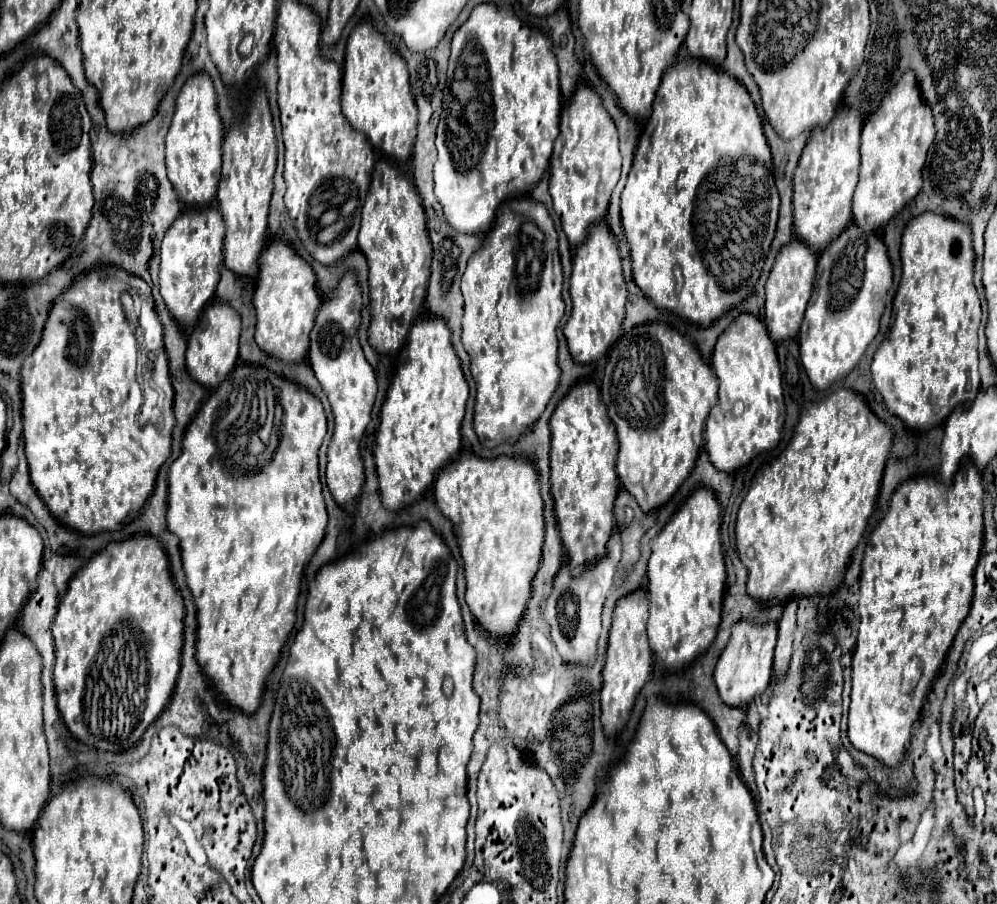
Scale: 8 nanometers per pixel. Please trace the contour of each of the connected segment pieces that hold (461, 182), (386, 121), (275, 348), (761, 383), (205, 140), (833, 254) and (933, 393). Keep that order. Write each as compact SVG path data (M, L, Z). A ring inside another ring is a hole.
M477 5L469 19L453 33L451 41L451 57L447 69L447 81L443 89L443 113L437 127L437 151L439 159L435 163L435 197L443 205L445 219L453 229L459 233L487 233L491 229L491 219L495 219L495 209L503 199L511 199L515 195L527 195L533 191L535 183L549 167L549 157L553 149L553 141L559 135L559 111L561 111L561 91L559 91L559 69L557 59L553 53L553 41L547 31L535 27L523 27L521 21L515 17L511 7L497 7L497 5Z
M371 21L357 25L347 39L341 107L351 127L363 133L373 147L395 159L409 159L417 135L417 111L407 65Z
M273 237L267 247L259 255L259 275L257 275L257 285L253 293L253 307L257 315L257 325L255 325L255 341L263 351L269 355L275 355L277 359L283 359L287 363L305 359L307 357L307 339L311 333L311 323L315 319L315 307L319 307L319 293L315 287L315 273L309 267L305 259L301 259L283 239Z
M741 313L719 335L711 365L719 379L719 403L707 417L705 449L719 471L737 471L755 455L777 445L785 421L781 369L765 323L753 313Z
M195 73L185 81L175 103L175 113L167 133L167 171L179 199L189 205L207 207L213 203L221 175L223 123L217 113L213 81L207 73Z
M851 223L821 255L817 261L817 275L813 283L813 295L807 305L801 331L799 331L799 345L801 345L801 363L817 389L827 389L833 381L845 377L863 357L867 345L875 339L879 331L881 313L885 309L885 295L893 283L893 269L887 255L887 247L883 239L875 233L861 229L859 225Z
M927 211L911 219L903 231L903 279L893 301L893 327L873 357L871 375L885 407L913 429L927 431L943 423L957 405L971 403L979 391L977 329L981 305L973 287L973 259L969 223Z

